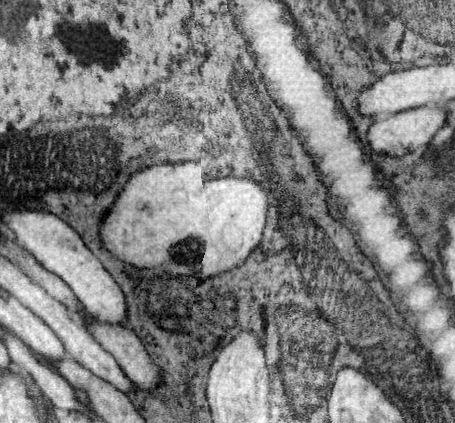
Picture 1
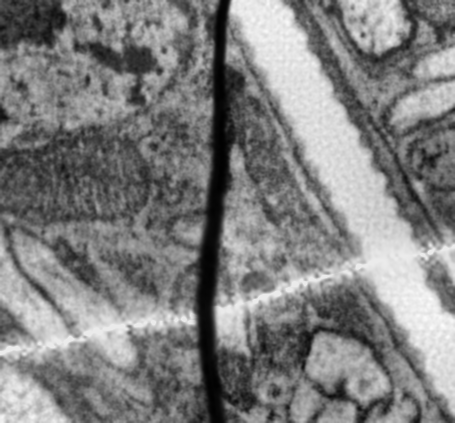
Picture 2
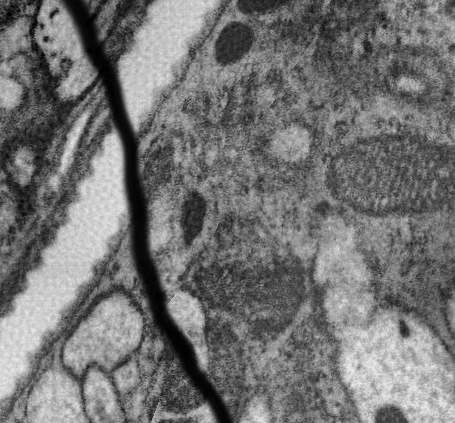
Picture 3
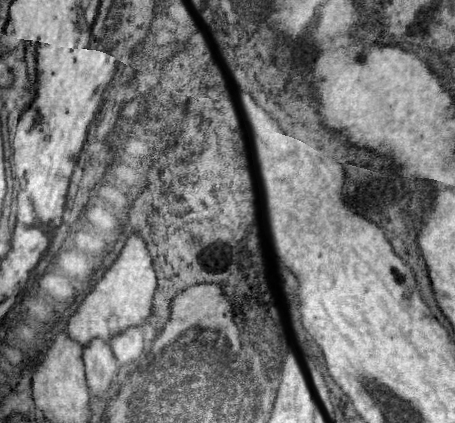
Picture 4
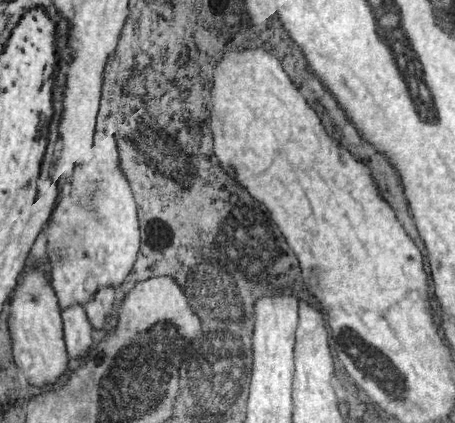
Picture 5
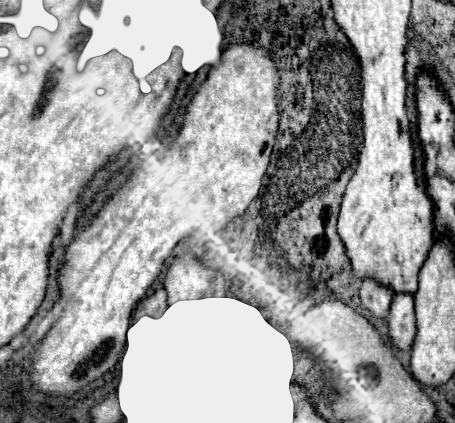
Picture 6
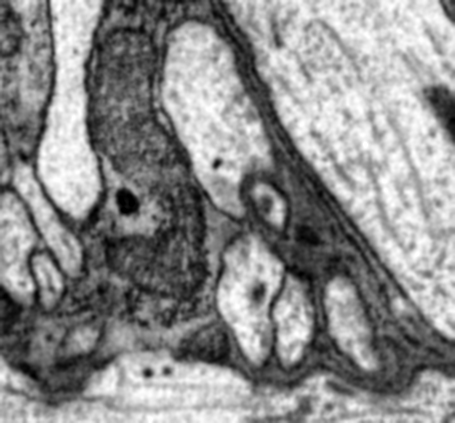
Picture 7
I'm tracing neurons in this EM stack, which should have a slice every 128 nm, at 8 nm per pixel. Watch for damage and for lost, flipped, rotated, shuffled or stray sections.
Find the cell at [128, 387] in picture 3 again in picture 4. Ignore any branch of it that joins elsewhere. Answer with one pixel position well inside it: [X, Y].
[128, 349]

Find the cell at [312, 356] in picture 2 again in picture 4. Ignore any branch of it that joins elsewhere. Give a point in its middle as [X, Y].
[124, 299]

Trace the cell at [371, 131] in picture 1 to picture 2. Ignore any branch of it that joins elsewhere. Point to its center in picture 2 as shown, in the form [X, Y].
[420, 107]

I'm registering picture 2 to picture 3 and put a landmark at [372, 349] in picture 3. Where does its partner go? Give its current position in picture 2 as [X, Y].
[78, 353]

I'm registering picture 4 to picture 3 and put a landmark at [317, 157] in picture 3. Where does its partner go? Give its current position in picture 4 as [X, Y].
[324, 176]

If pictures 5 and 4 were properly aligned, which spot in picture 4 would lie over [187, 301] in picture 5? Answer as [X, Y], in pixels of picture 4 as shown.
[209, 310]

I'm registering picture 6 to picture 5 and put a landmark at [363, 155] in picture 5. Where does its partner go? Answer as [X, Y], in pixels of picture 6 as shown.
[97, 158]

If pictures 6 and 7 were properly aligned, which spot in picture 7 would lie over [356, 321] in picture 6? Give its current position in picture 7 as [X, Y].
[102, 314]

